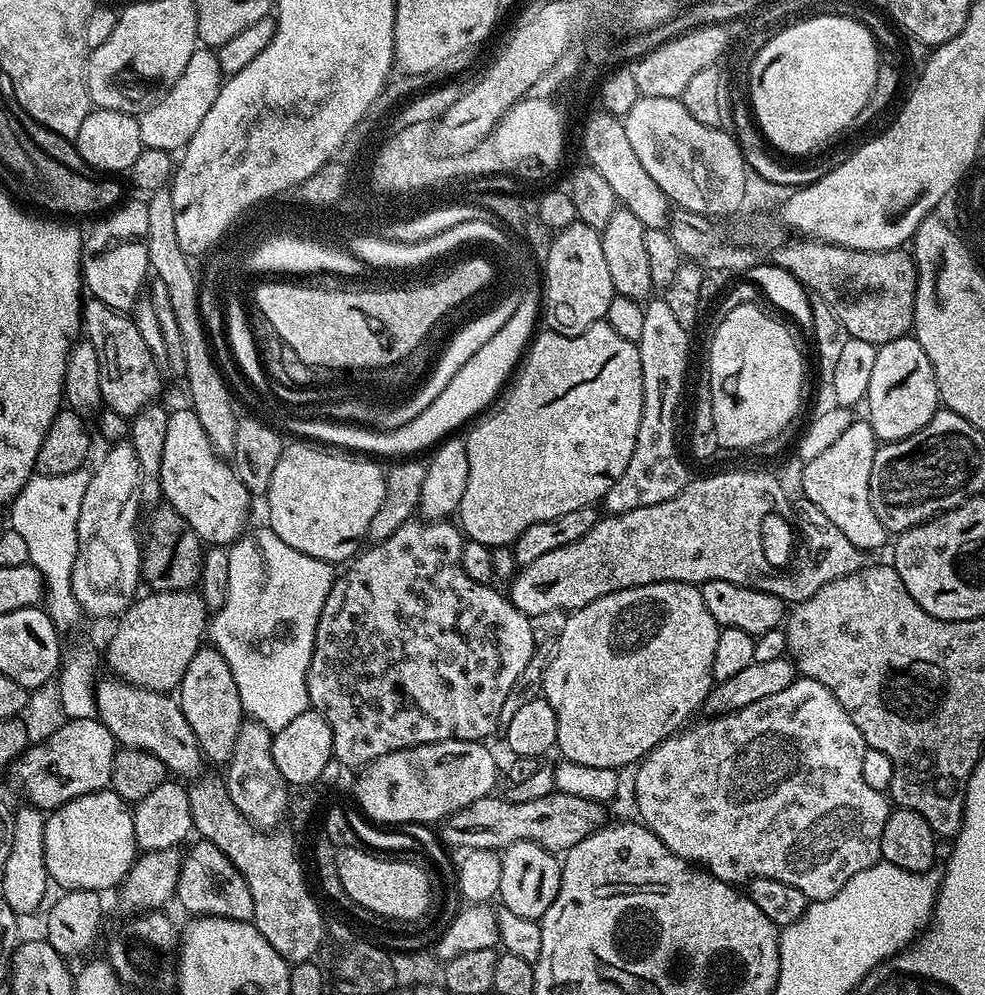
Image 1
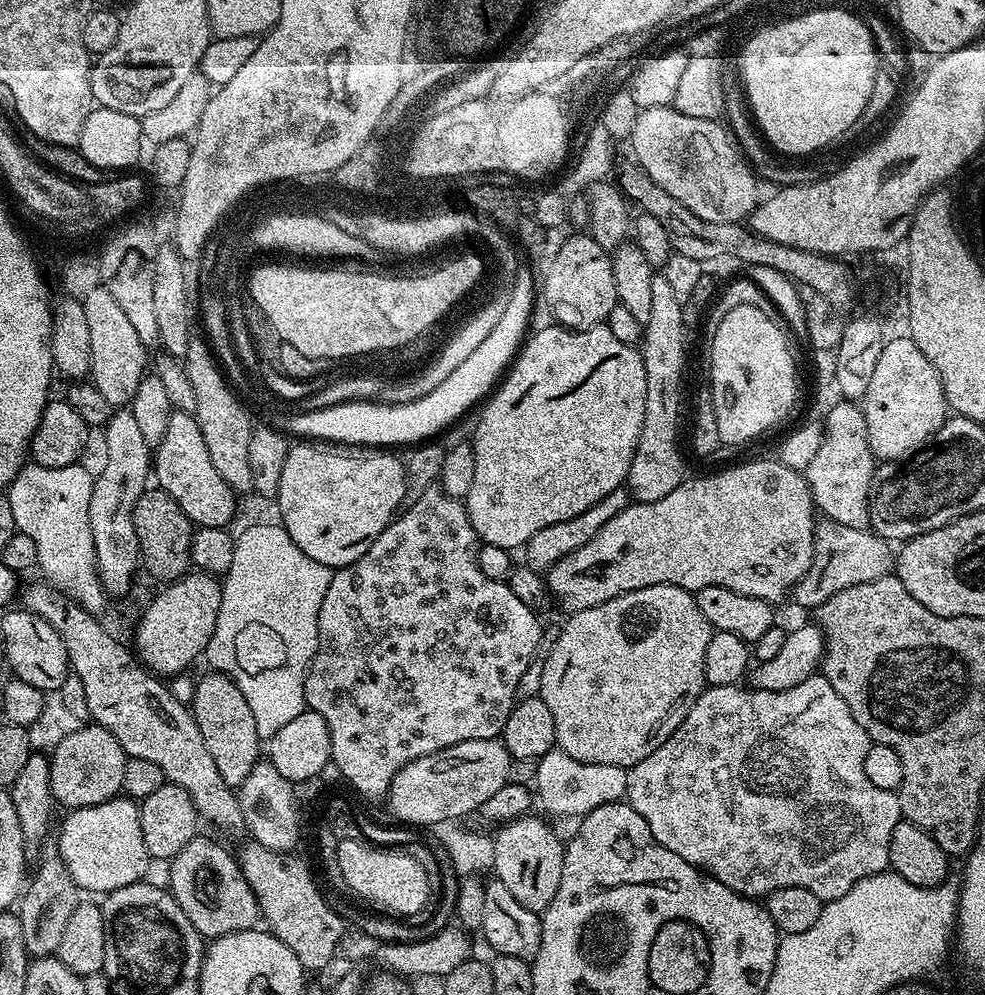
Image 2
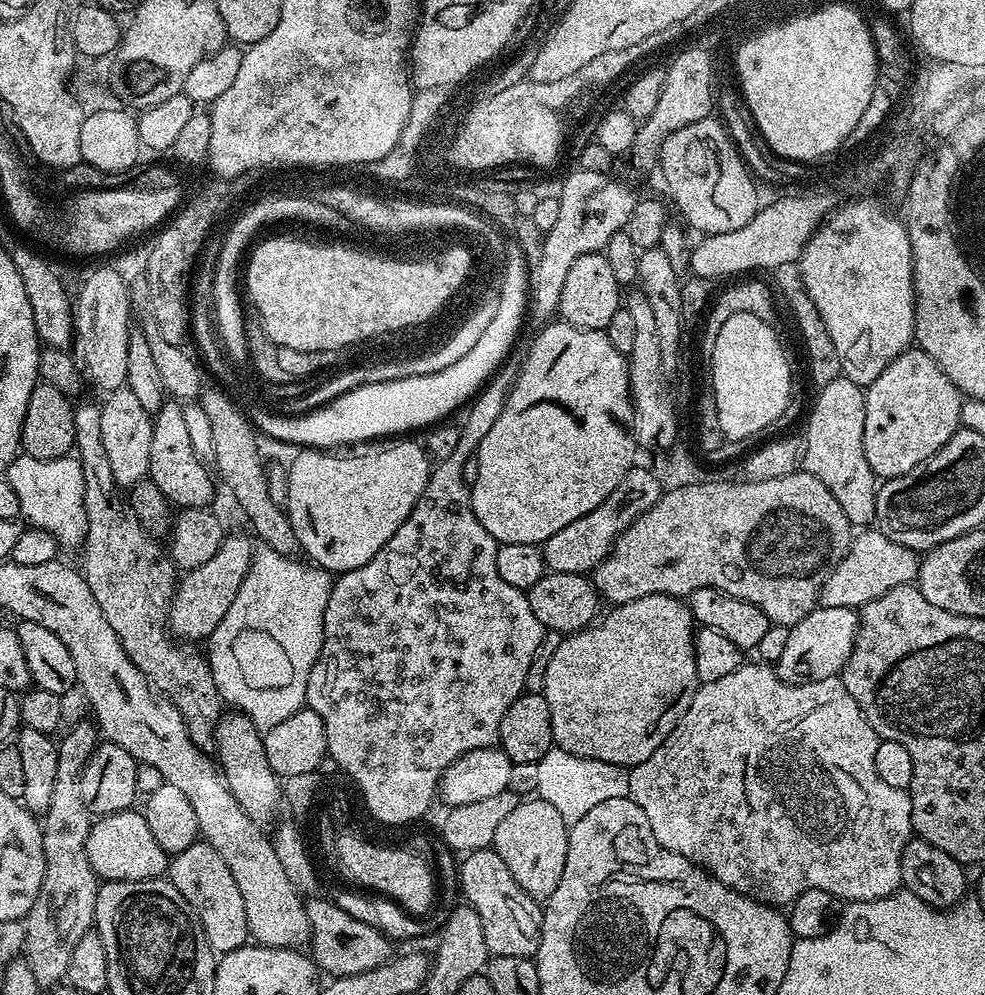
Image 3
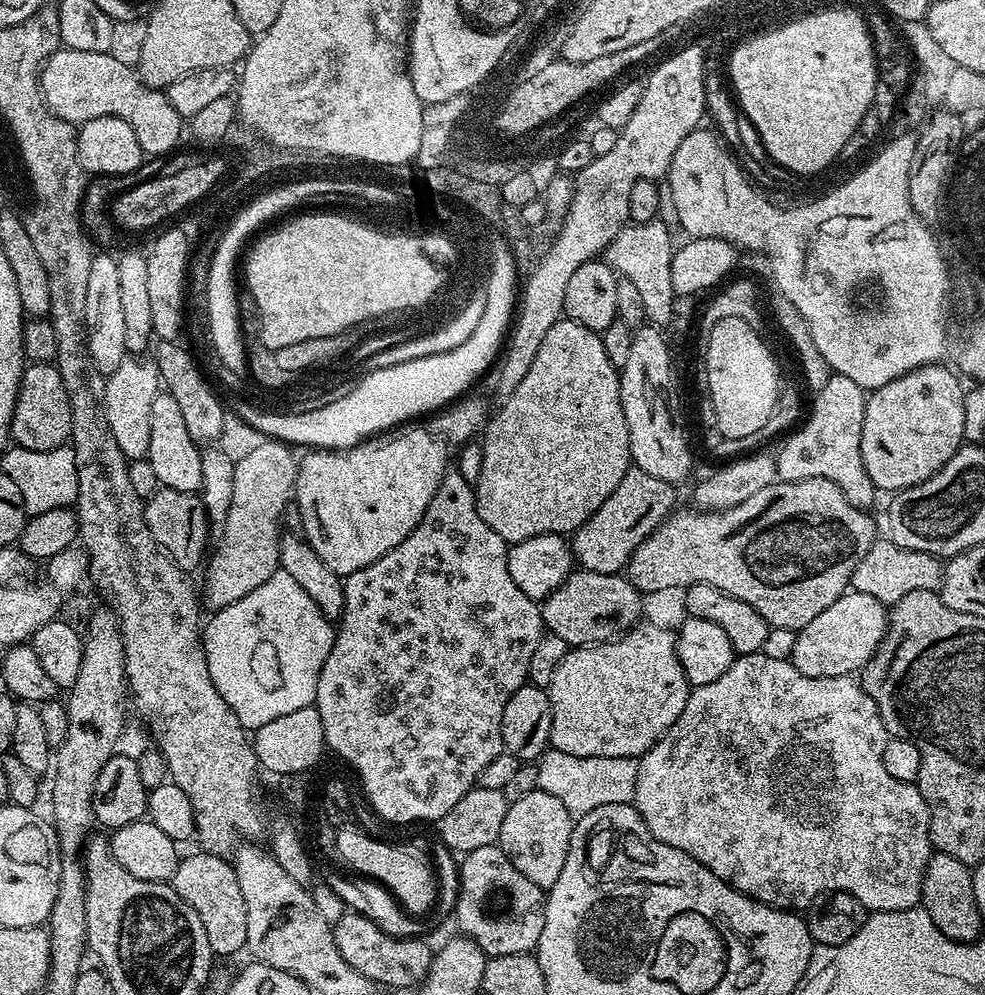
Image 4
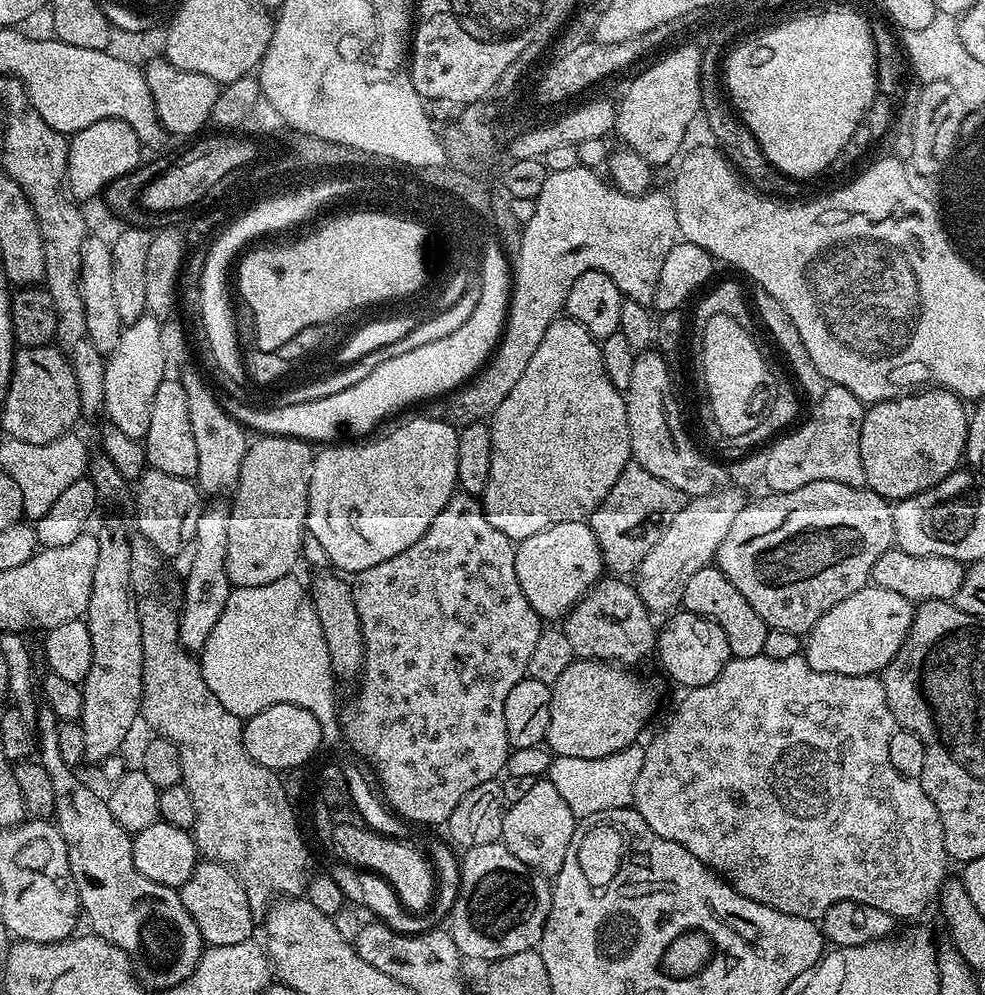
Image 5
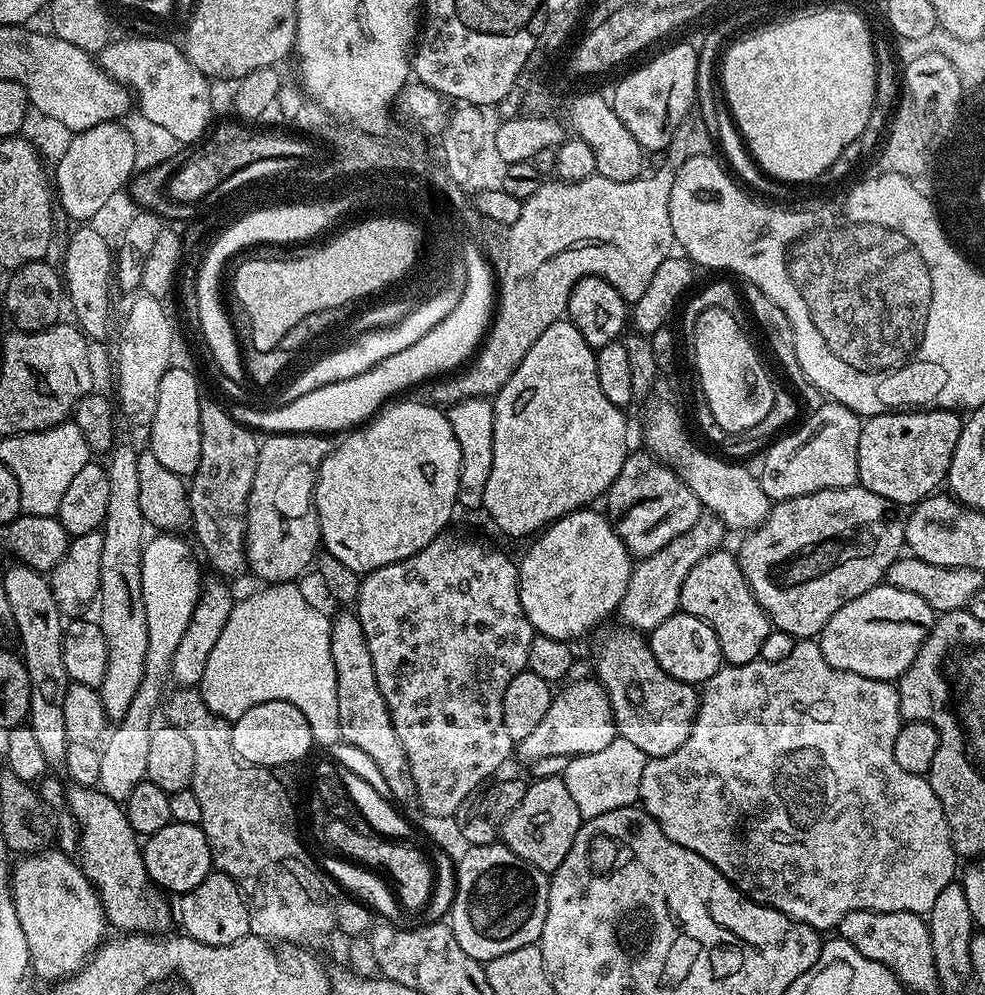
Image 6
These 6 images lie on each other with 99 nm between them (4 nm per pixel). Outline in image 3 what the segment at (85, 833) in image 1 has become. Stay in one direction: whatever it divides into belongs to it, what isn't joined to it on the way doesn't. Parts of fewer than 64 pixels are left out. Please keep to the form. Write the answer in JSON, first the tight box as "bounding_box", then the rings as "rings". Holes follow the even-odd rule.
{"bounding_box":[86,810,169,881],"rings":[[[129,810],[99,817],[86,838],[86,858],[101,881],[154,880],[167,873],[169,853],[158,846],[143,811]]]}

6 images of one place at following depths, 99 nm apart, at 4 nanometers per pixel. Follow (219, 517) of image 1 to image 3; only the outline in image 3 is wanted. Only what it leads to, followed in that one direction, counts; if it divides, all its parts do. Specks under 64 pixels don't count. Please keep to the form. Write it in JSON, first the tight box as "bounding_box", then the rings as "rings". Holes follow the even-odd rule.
{"bounding_box":[148,402,217,509],"rings":[[[165,402],[152,416],[152,437],[150,438],[150,466],[148,476],[155,482],[170,505],[177,509],[208,508],[217,485],[209,465],[194,454],[190,446],[190,434],[186,427],[184,404]]]}

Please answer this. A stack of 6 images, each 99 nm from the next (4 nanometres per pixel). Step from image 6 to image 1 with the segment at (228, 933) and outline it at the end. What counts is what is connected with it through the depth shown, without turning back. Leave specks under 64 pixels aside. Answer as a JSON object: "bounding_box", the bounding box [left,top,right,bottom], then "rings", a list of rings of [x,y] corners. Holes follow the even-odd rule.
{"bounding_box":[175,839,254,921],"rings":[[[197,839],[197,844],[189,852],[183,853],[180,862],[180,873],[176,883],[175,899],[180,900],[180,904],[186,911],[192,912],[193,917],[197,916],[217,916],[227,920],[246,920],[251,921],[254,914],[254,894],[250,894],[250,886],[246,886],[246,878],[208,840]]]}

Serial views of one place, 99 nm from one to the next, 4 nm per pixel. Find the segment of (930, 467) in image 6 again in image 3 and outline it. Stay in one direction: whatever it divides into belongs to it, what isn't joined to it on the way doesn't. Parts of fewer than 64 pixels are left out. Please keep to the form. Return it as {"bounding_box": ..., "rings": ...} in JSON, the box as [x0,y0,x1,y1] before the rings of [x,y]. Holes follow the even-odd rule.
{"bounding_box":[864,346,962,480],"rings":[[[919,346],[909,347],[898,358],[874,378],[874,382],[867,385],[864,394],[864,405],[866,406],[866,426],[864,427],[864,449],[866,450],[866,462],[870,462],[870,470],[878,478],[889,480],[895,476],[906,474],[914,470],[922,462],[926,462],[950,438],[955,432],[959,432],[962,425],[960,423],[960,406],[962,403],[962,394],[946,378],[946,374],[926,354]]]}

